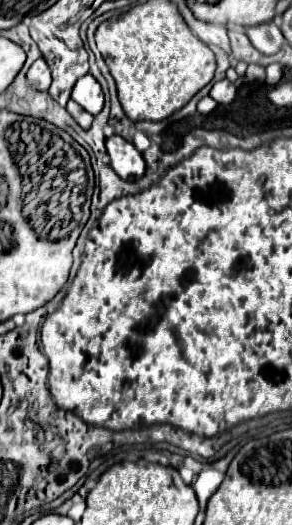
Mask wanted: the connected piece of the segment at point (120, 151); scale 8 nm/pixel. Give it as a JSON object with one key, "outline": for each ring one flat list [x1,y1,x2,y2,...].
{"outline":[[119,135,107,139,107,153,111,157,111,167,125,181,135,181,145,173,145,161,135,145]]}

